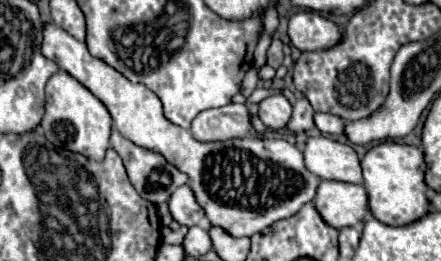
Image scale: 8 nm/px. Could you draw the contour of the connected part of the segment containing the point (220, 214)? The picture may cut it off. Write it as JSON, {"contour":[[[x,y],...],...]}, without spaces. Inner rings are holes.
{"contour":[[[46,23],[42,33],[44,33],[42,47],[40,47],[42,55],[56,61],[56,65],[60,69],[70,73],[94,97],[98,97],[104,103],[104,107],[108,109],[108,113],[114,121],[114,127],[124,137],[128,137],[132,143],[136,143],[140,147],[158,151],[168,161],[172,161],[172,165],[176,165],[180,171],[188,173],[188,177],[190,177],[188,185],[196,193],[196,201],[200,203],[200,207],[204,209],[204,213],[206,213],[206,217],[210,219],[212,225],[220,225],[222,229],[226,229],[234,237],[250,237],[250,235],[270,227],[272,223],[276,223],[280,219],[296,215],[304,203],[308,203],[316,197],[316,189],[320,185],[320,179],[306,169],[302,153],[294,145],[290,145],[288,141],[284,141],[284,139],[266,139],[266,137],[244,137],[244,139],[218,141],[218,143],[196,141],[190,135],[190,131],[180,129],[178,125],[172,125],[162,115],[160,99],[148,87],[138,85],[138,83],[130,83],[122,73],[118,73],[116,69],[106,65],[102,59],[92,57],[86,49],[86,43],[74,39],[70,33],[66,33],[64,29],[60,29],[54,23]]]}

